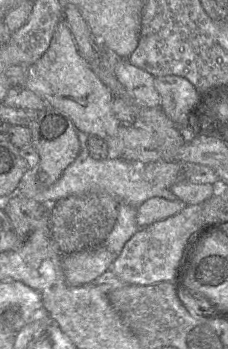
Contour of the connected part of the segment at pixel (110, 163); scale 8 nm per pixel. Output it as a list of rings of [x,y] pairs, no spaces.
[[[77,128],[76,132],[80,142],[80,153],[74,162],[65,169],[61,177],[50,187],[39,188],[37,185],[37,168],[28,169],[18,184],[16,194],[28,199],[33,199],[44,206],[51,206],[60,199],[70,196],[107,193],[118,201],[118,210],[119,203],[125,203],[138,208],[146,200],[153,197],[160,197],[169,201],[177,200],[177,197],[170,189],[155,187],[146,180],[146,164],[140,161],[111,157],[102,160],[92,158],[87,146],[89,135]]]

